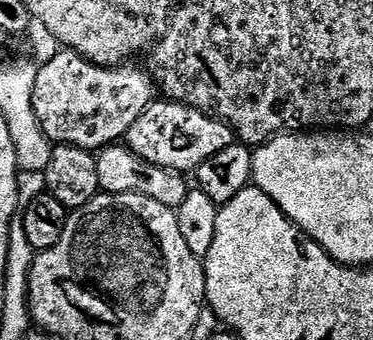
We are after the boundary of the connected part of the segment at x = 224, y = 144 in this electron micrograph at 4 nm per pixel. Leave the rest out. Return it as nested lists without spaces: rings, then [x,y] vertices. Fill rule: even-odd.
[[[154,101],[143,117],[131,125],[124,142],[136,155],[143,157],[143,161],[151,161],[151,165],[193,173],[199,165],[203,165],[203,161],[207,161],[207,157],[215,157],[215,153],[230,147],[235,142],[235,136],[224,121],[212,119],[199,109],[172,101]]]

